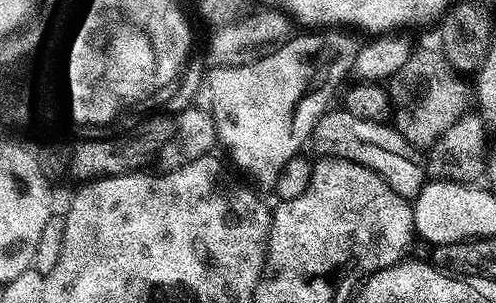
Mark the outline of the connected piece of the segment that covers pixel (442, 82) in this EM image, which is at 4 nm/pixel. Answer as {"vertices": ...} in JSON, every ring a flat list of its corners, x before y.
{"vertices":[[413,51,409,60,387,81,392,100,391,123,415,148,428,150,438,142,470,108,470,88,463,84,461,73,452,67,443,51]]}

